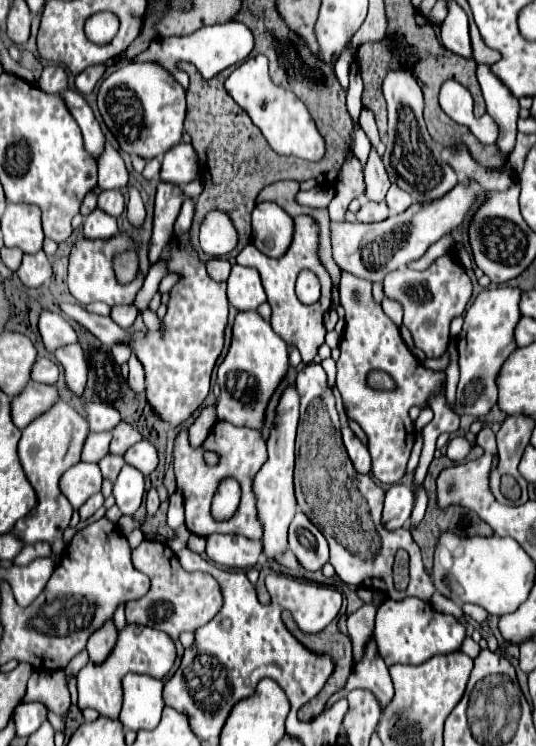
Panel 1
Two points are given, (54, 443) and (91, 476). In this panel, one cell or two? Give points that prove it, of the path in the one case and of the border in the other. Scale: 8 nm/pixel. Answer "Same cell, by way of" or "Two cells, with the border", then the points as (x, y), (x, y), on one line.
Two cells, with the border (74, 510), (67, 496), (60, 490), (60, 478), (62, 478), (67, 469), (73, 468), (80, 462)

